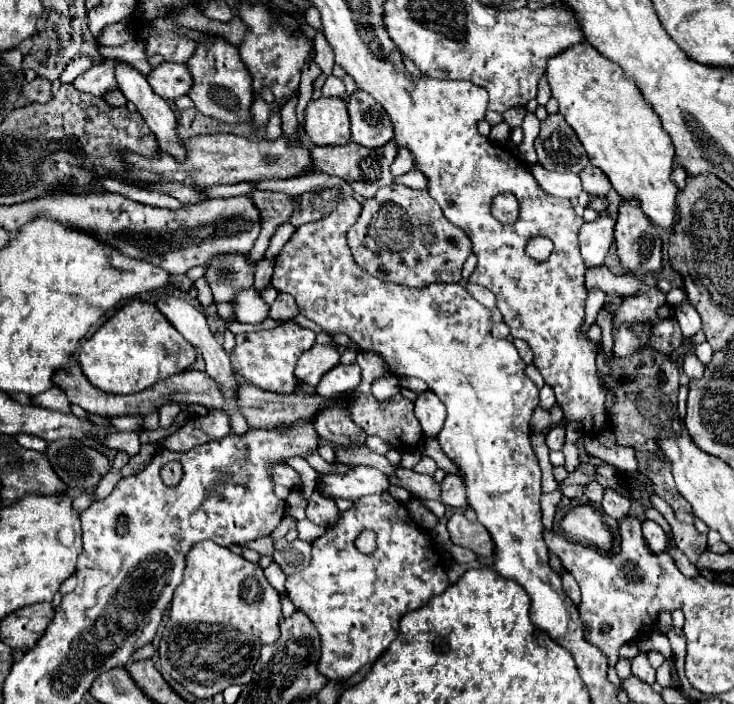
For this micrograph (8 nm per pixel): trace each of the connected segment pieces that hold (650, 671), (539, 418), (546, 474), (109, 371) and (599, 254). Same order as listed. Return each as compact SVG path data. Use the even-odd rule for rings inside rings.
M640 652L634 660L632 660L632 672L642 678L646 684L654 684L656 676L654 676L654 668L650 666L650 662L646 660L646 652Z
M538 406L534 410L532 418L530 418L530 428L532 428L532 432L544 432L546 426L548 426L548 422L550 422L550 412Z
M546 464L546 466L540 466L542 468L542 494L548 494L548 492L554 492L558 482L554 480L552 476L552 464Z
M132 300L82 344L78 362L94 388L106 394L136 394L154 386L158 380L186 372L196 362L196 348L172 328L154 304Z
M598 216L594 222L582 224L580 228L580 252L586 266L600 266L614 242L614 224L612 216Z

